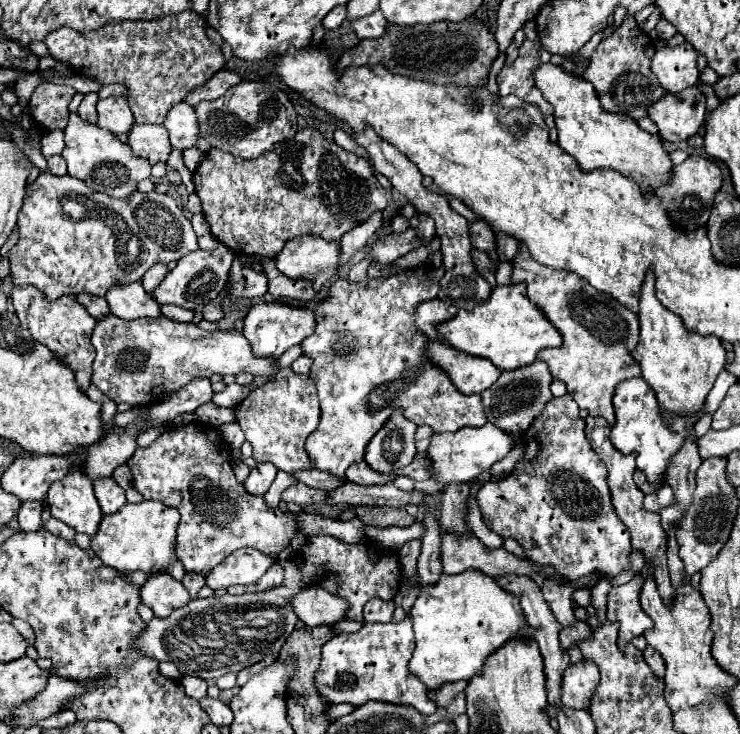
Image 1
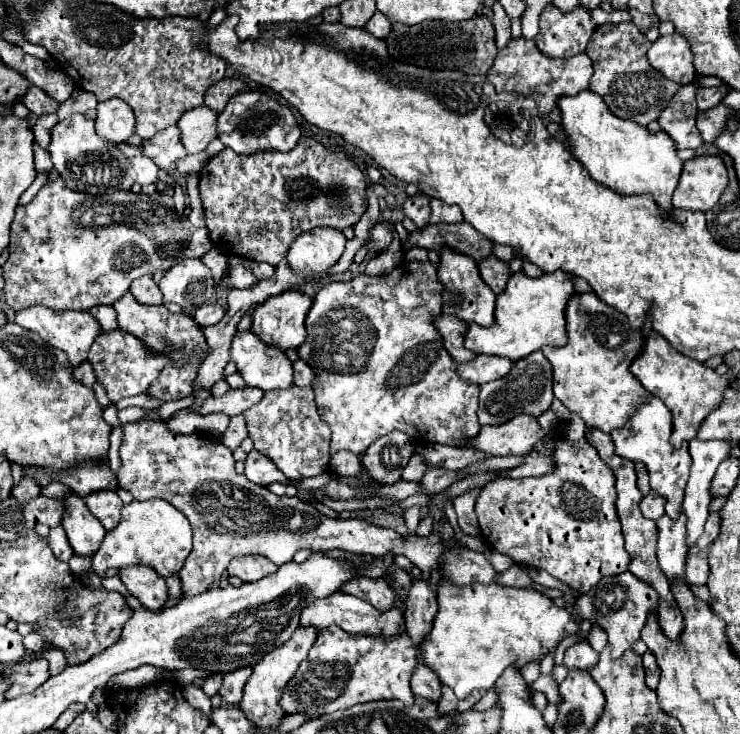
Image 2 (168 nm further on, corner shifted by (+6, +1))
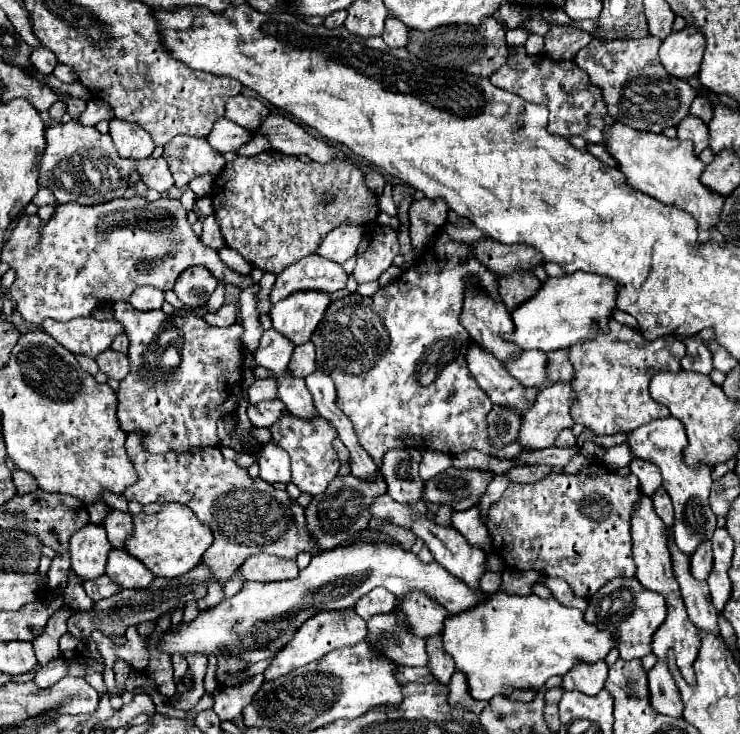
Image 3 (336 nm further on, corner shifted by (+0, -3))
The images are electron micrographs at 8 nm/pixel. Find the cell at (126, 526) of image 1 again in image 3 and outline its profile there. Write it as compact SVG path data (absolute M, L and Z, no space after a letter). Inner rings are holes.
M146 504L140 514L132 516L134 532L124 542L124 550L138 558L154 576L176 578L198 566L202 554L212 544L212 532L184 504Z

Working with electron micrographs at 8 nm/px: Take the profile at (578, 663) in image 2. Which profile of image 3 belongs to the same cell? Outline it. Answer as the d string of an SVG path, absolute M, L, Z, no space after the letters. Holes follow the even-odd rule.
M580 662L580 666L574 666L562 680L564 690L580 690L584 694L596 696L604 688L604 680L608 676L606 662Z

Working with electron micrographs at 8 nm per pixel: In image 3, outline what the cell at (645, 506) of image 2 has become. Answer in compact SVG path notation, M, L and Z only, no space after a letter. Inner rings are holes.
M658 488L656 494L652 496L652 500L654 500L654 510L656 510L656 514L662 518L664 526L670 528L672 522L674 522L674 512L672 512L672 502L670 502L666 490L664 490L664 488Z

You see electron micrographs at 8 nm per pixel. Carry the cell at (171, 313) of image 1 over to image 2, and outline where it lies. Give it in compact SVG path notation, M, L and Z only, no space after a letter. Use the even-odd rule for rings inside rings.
M146 274L138 278L138 282L132 282L130 292L140 304L162 304L162 294L160 288L154 284L152 274Z

